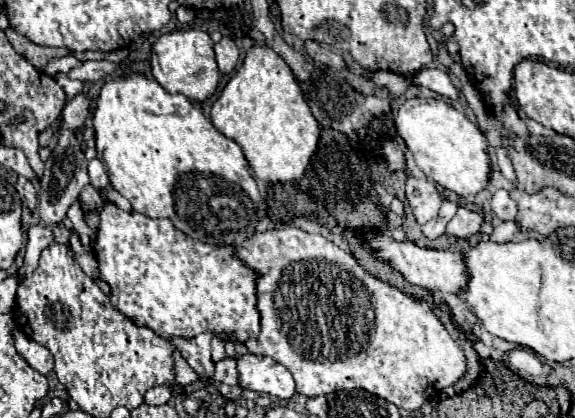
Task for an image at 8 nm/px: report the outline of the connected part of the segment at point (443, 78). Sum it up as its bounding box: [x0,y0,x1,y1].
[412,68,458,98]

